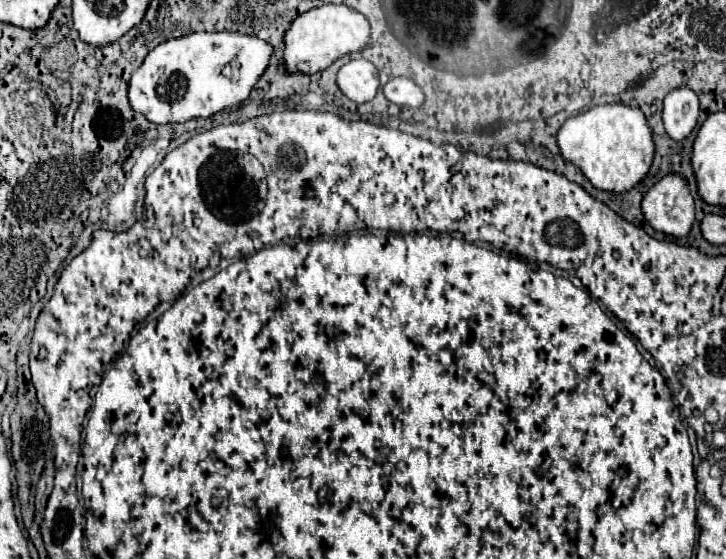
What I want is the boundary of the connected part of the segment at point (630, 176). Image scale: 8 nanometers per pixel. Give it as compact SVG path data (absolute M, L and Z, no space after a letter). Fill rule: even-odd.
M626 104L594 106L568 118L558 132L562 156L576 164L598 190L626 192L642 182L652 166L654 140L652 128L642 110Z

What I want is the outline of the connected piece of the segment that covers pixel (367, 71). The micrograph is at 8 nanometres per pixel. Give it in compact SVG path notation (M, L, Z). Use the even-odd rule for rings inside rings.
M364 58L350 60L338 72L338 86L350 100L364 104L372 100L380 88L378 70L372 62Z

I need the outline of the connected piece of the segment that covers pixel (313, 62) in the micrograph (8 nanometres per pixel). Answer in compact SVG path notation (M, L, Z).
M326 4L320 8L312 8L304 14L300 14L292 26L288 28L284 36L284 58L286 58L286 70L313 75L324 68L328 68L334 60L350 54L360 52L368 48L370 42L370 22L364 14L358 10L344 6L344 4Z

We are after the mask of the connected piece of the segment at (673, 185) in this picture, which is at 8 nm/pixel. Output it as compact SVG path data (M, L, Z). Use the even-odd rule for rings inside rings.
M680 174L660 178L644 196L642 212L654 230L676 238L686 236L694 224L694 198L686 178Z

